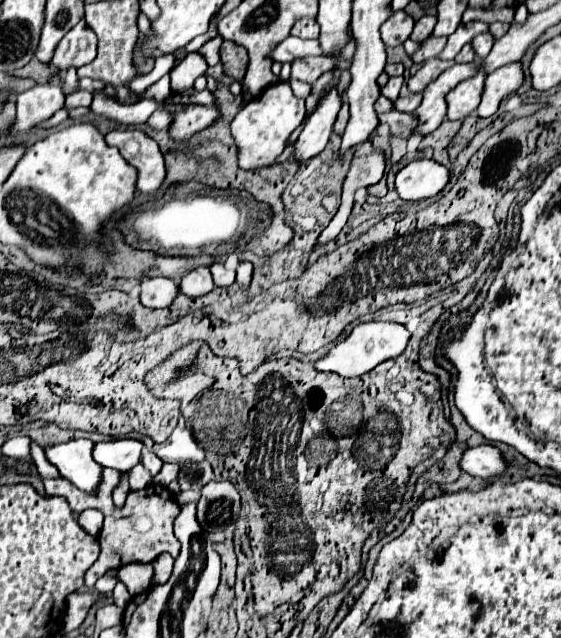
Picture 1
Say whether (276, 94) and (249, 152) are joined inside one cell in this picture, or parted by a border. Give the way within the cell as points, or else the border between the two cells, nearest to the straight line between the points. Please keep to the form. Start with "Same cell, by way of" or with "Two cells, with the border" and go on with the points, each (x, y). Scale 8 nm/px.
Same cell, by way of (262, 122)

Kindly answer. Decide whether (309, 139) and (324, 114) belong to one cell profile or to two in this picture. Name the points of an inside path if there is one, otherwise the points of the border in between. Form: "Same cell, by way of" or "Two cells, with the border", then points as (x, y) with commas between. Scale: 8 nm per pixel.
Same cell, by way of (318, 128)

